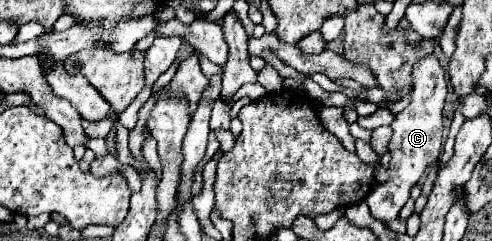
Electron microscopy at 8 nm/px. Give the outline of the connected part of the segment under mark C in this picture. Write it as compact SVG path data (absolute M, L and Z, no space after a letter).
M435 54L423 56L417 60L413 66L413 92L411 92L411 102L405 110L395 114L395 120L391 122L393 136L389 142L389 152L393 156L391 166L389 166L389 176L391 180L383 186L375 186L365 202L371 208L371 216L381 220L381 222L391 222L399 216L403 204L409 200L409 190L413 184L419 182L423 172L439 160L439 150L443 142L443 104L447 96L447 78L445 72L435 58Z

